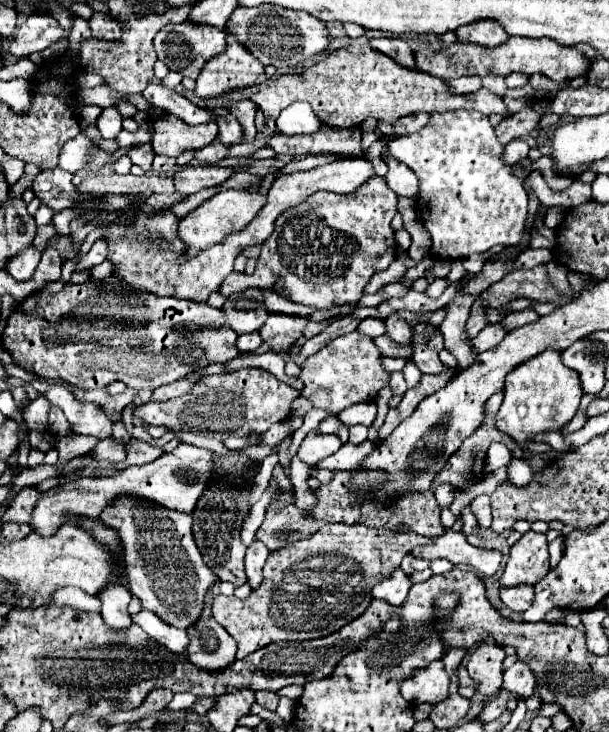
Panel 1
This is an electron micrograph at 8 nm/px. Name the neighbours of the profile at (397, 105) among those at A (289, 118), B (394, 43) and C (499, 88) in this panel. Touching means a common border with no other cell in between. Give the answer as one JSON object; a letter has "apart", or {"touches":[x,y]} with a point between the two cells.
{"A":{"touches":[309,106]},"B":{"touches":[391,57]},"C":{"touches":[493,92]}}

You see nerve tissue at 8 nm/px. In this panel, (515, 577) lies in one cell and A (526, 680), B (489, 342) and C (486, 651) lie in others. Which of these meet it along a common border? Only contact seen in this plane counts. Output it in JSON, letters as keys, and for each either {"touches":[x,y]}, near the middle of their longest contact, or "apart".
{"A":"apart","B":"apart","C":"apart"}

